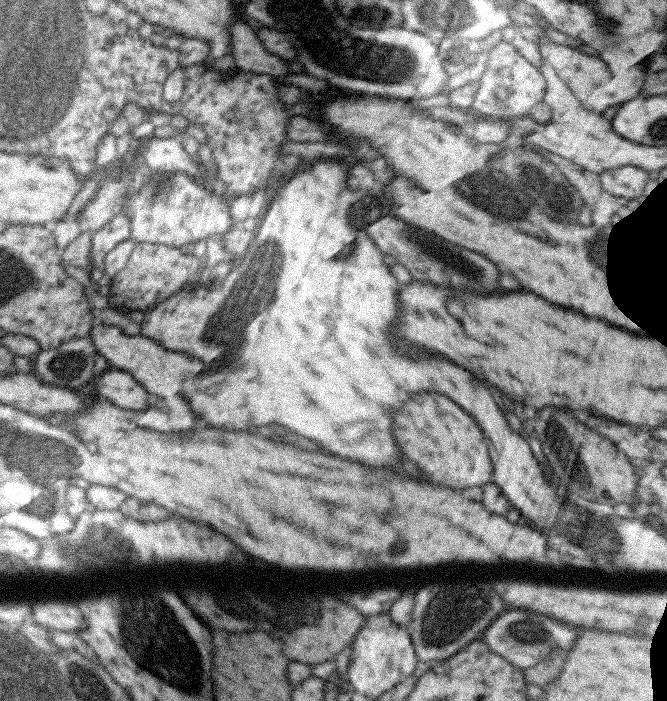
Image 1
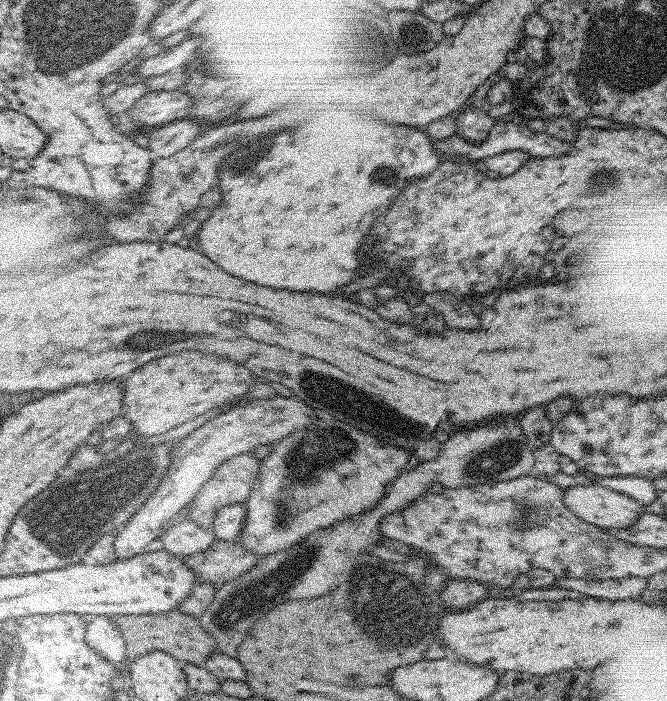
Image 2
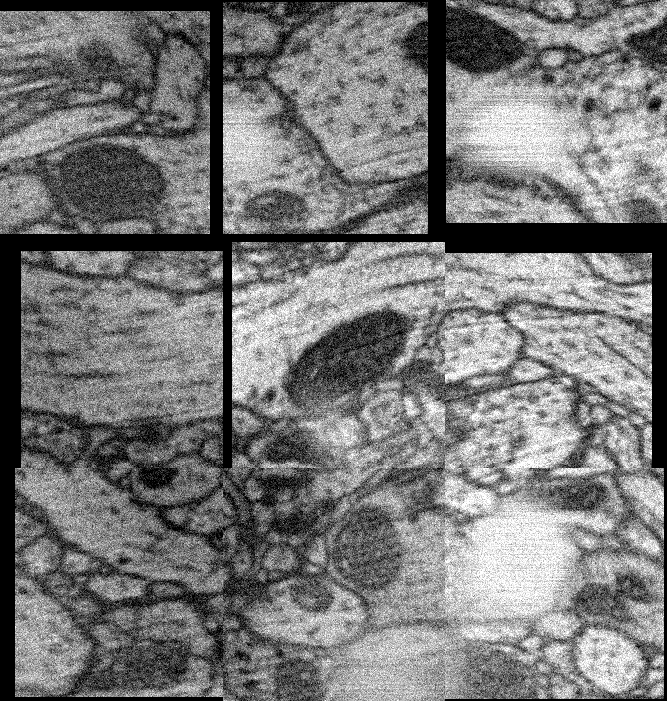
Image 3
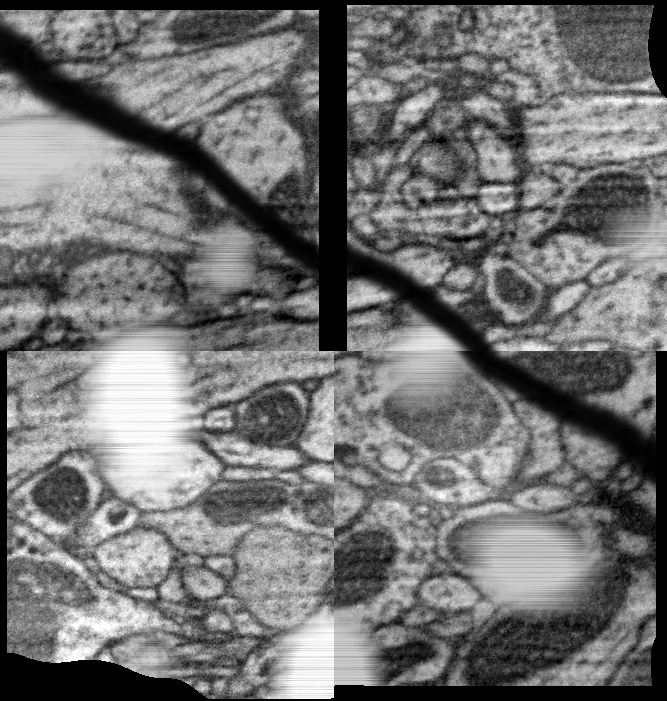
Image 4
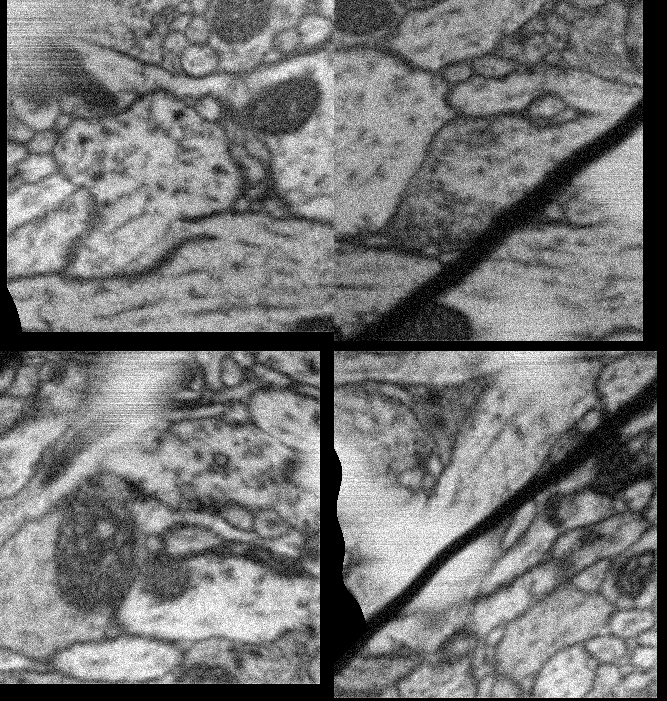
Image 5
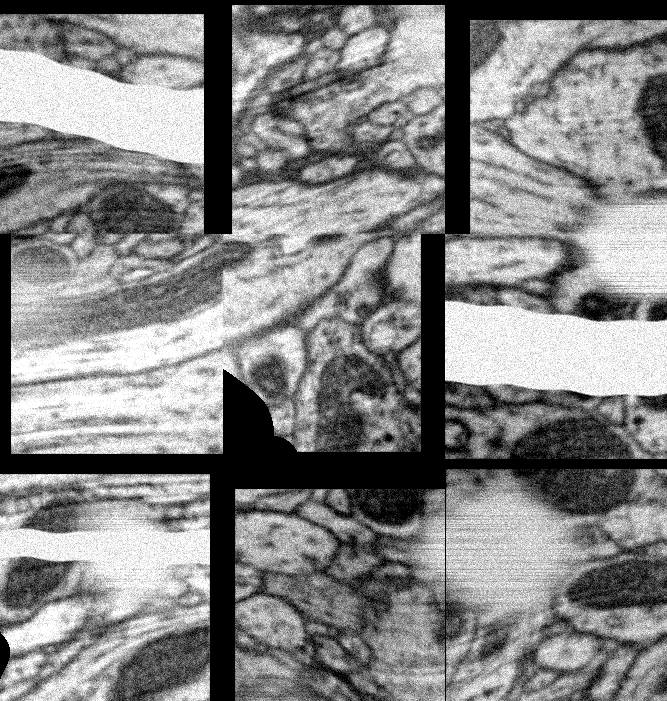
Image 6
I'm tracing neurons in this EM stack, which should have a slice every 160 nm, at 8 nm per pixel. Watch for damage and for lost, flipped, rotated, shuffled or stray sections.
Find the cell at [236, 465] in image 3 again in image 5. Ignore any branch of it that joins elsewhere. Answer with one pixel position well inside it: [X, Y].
[208, 358]

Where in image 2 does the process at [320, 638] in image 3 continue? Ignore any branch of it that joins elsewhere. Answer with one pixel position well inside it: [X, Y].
[541, 637]

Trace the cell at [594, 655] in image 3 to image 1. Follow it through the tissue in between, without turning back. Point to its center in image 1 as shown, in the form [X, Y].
[377, 659]

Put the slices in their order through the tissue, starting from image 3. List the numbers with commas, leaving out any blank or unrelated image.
3, 5, 2, 6, 4, 1

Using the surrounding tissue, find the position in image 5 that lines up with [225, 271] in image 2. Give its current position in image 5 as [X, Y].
[308, 229]

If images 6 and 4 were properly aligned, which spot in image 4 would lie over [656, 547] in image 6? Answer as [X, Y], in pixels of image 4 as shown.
[522, 498]

